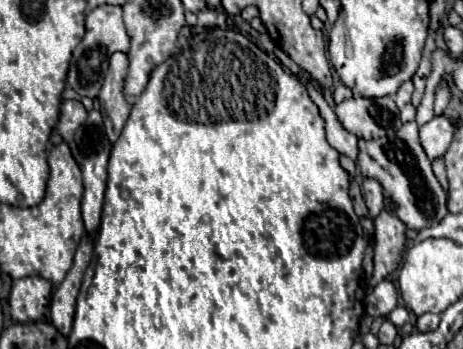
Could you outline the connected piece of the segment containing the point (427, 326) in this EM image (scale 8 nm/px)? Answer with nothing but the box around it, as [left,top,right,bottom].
[416,314,440,332]

